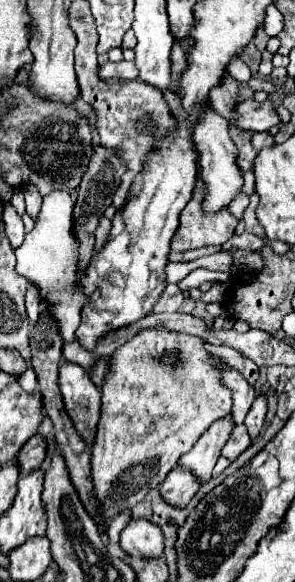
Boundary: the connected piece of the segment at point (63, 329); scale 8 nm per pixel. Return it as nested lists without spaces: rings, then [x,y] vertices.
[[[62,186],[60,190],[52,190],[42,198],[42,208],[36,216],[34,228],[26,234],[22,246],[16,250],[16,272],[24,276],[30,284],[34,284],[42,294],[42,304],[46,306],[48,314],[55,319],[60,338],[64,342],[76,340],[76,328],[80,324],[80,312],[86,302],[96,298],[96,294],[86,296],[82,290],[82,280],[78,278],[76,266],[76,250],[80,240],[74,232],[74,206],[76,206],[76,190]]]

